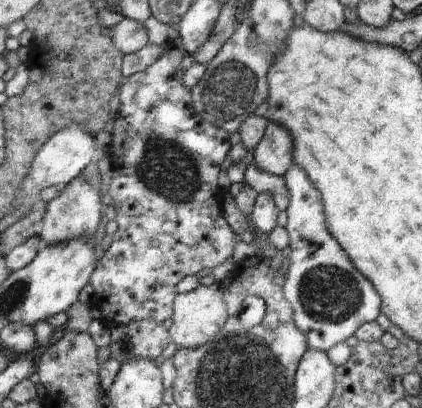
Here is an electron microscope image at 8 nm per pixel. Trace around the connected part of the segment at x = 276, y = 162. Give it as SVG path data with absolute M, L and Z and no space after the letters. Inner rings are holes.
M270 120L266 136L255 150L254 158L265 171L285 176L296 164L294 135L282 123Z

